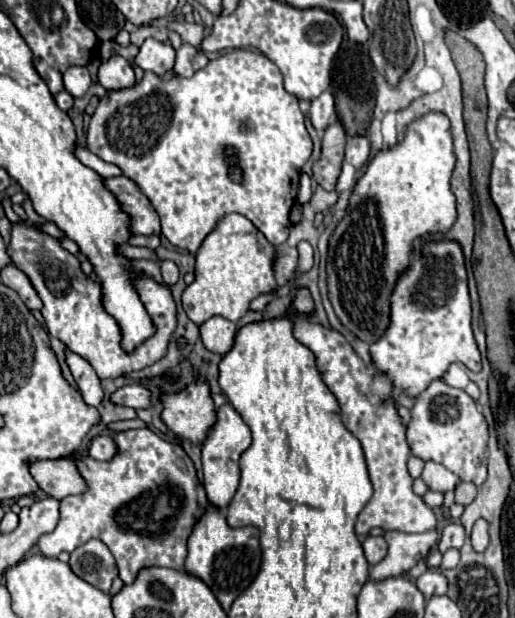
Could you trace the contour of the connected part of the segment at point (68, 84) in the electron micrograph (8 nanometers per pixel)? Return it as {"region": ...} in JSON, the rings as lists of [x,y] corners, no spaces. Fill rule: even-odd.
{"region":[[[70,66],[64,72],[64,88],[66,92],[70,92],[74,98],[80,98],[86,94],[86,90],[90,88],[92,80],[88,74],[86,66]]]}

